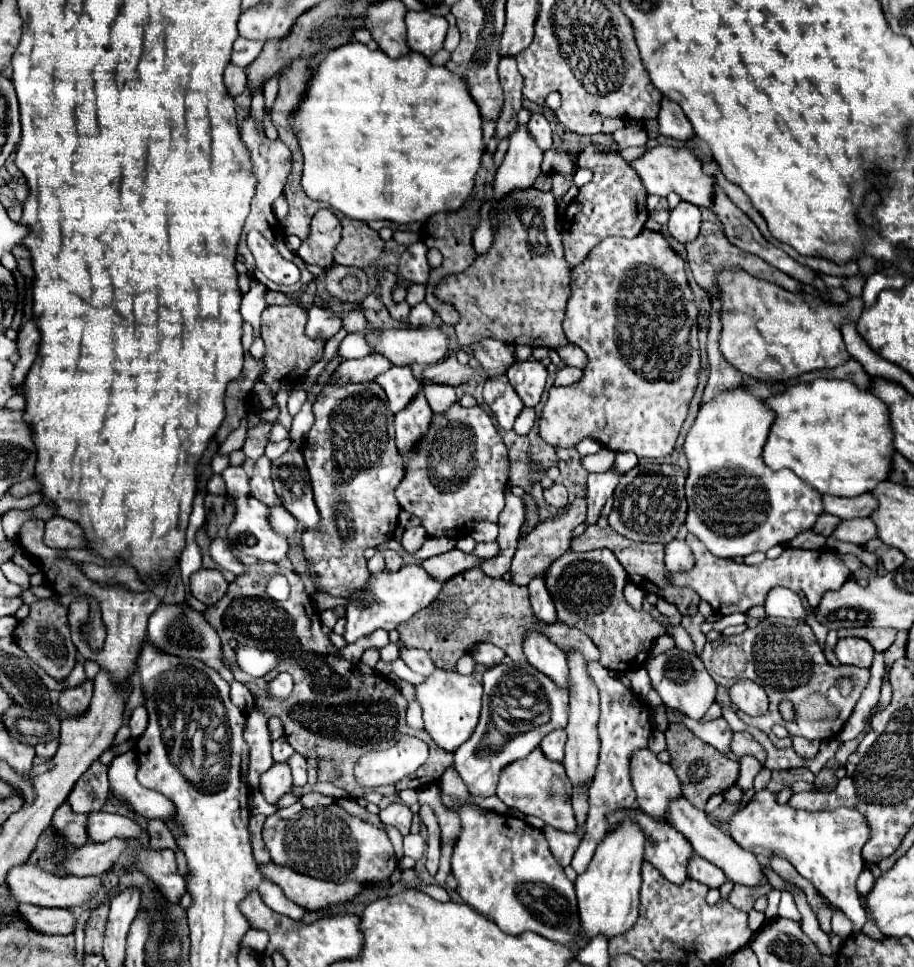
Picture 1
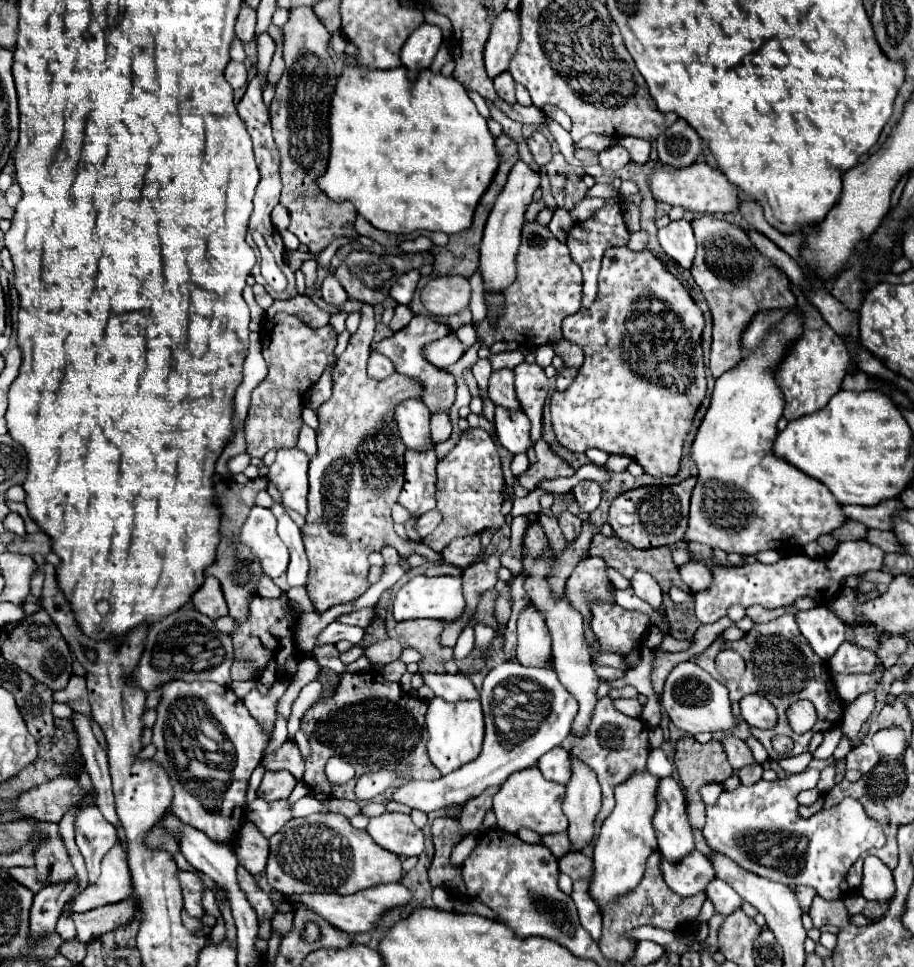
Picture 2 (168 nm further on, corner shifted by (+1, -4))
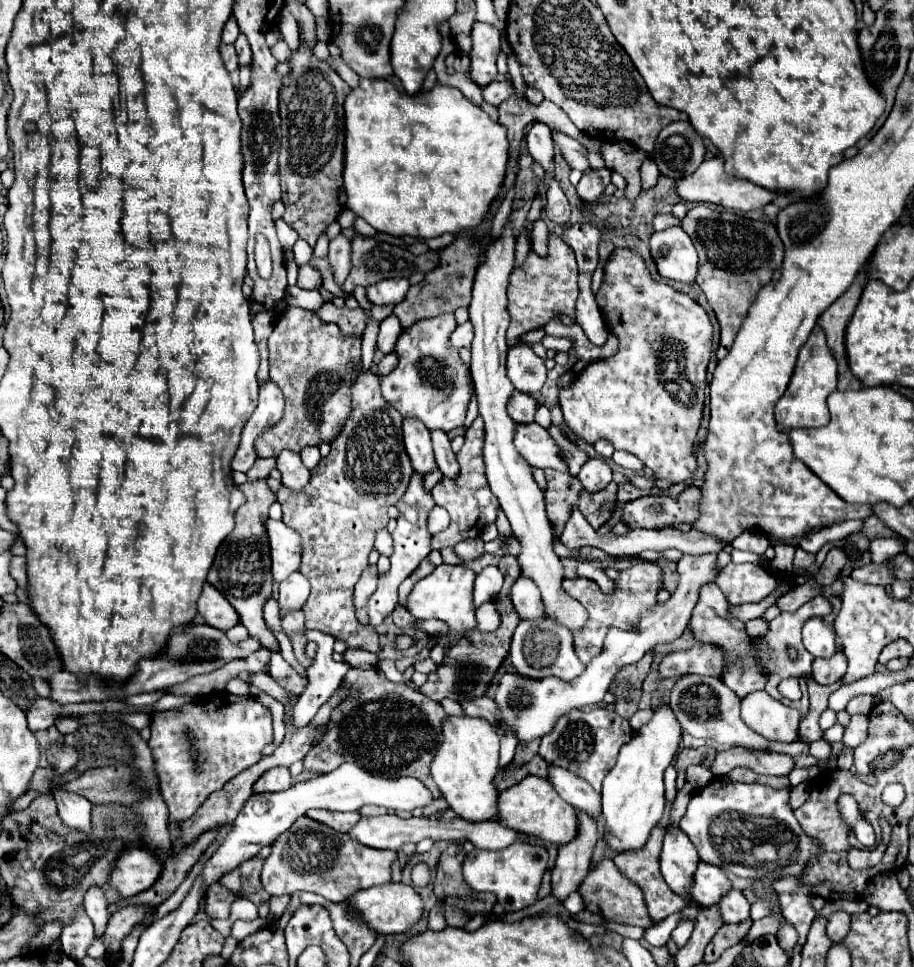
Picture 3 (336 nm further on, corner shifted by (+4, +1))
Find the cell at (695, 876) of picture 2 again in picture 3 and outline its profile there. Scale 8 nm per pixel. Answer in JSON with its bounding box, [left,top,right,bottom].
[690,862,730,906]

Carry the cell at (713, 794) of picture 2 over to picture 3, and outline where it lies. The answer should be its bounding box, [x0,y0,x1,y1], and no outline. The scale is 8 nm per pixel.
[686,766,714,790]

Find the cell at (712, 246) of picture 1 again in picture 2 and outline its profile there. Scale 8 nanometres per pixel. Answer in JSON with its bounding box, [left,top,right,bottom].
[691,215,795,379]

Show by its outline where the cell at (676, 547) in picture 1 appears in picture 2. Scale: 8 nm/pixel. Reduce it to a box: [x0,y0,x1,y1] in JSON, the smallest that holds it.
[679,561,711,593]

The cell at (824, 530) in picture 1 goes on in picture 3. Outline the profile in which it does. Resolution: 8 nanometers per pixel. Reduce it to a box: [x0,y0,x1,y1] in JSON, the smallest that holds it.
[862,516,896,540]

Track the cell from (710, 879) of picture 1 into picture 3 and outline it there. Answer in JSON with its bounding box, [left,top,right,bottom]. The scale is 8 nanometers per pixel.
[716,888,750,922]

